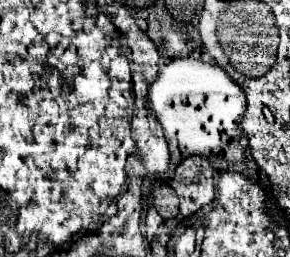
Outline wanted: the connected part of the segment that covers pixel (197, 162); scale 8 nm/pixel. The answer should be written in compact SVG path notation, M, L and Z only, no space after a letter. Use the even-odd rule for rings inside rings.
M202 155L186 157L178 163L174 177L168 181L180 197L180 211L198 211L214 199L214 169Z

